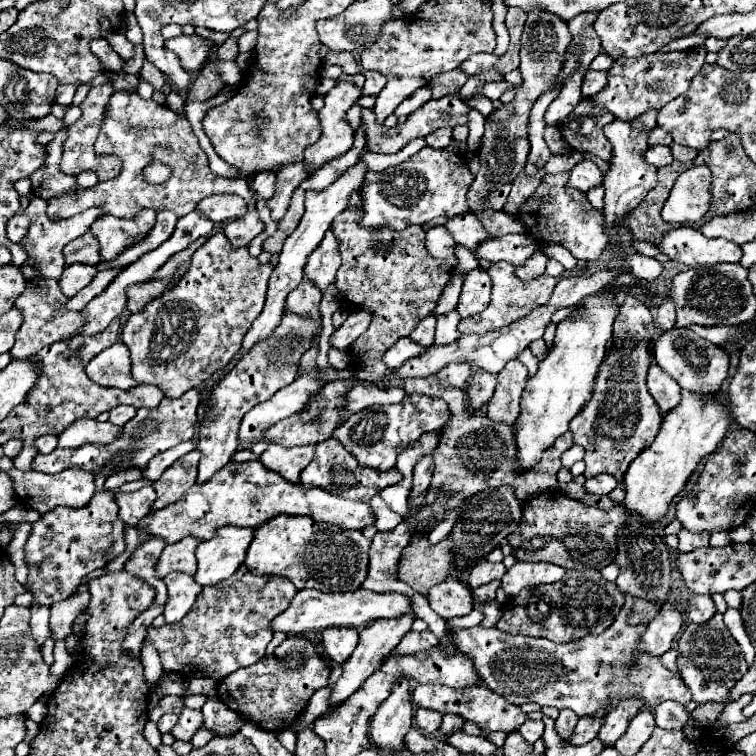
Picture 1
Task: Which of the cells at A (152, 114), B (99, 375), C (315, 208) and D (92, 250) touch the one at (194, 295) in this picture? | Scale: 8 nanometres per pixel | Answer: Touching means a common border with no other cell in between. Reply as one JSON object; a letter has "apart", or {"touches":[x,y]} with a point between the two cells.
{"A":{"touches":[231,243]},"B":{"touches":[130,361]},"C":{"touches":[261,309]},"D":"apart"}

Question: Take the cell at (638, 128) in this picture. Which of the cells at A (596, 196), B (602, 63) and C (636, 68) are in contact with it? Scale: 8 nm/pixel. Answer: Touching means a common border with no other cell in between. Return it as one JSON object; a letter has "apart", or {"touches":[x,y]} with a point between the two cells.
{"A":{"touches":[603,197]},"B":"apart","C":{"touches":[637,115]}}

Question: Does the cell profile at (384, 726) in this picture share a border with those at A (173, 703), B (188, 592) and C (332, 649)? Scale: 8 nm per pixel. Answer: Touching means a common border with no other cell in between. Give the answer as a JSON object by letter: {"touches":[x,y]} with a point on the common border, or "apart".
{"A":"apart","B":"apart","C":"apart"}

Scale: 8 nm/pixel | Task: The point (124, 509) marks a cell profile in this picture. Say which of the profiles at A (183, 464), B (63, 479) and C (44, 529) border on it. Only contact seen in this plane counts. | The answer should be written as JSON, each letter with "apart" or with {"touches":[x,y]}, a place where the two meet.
{"A":{"touches":[155,499]},"B":"apart","C":{"touches":[117,509]}}

